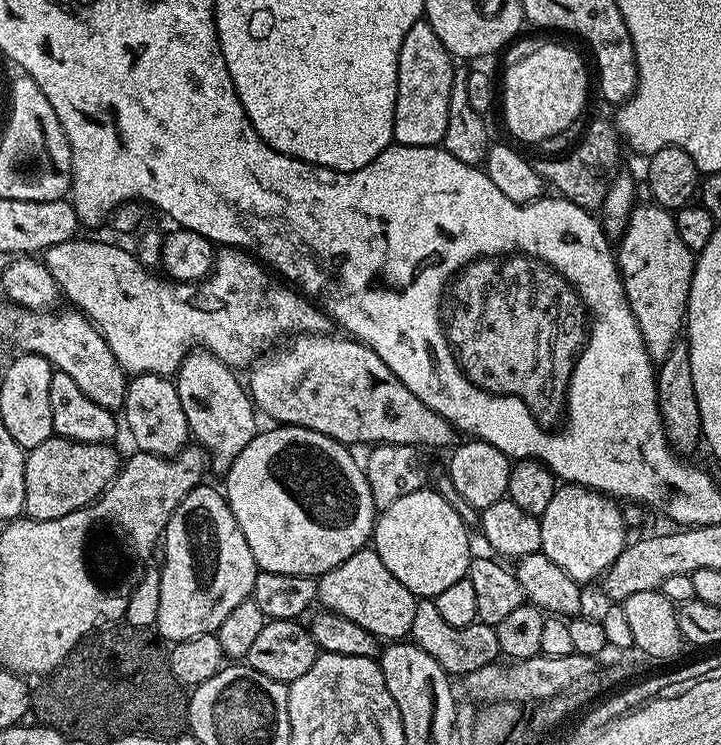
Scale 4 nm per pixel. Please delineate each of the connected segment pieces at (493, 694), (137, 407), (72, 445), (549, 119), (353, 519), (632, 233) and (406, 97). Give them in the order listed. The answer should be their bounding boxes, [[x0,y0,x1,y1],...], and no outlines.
[[462,652,597,702],[122,375,189,456],[24,435,122,520],[502,44,588,146],[225,427,378,578],[616,202,696,362],[392,18,456,148]]

